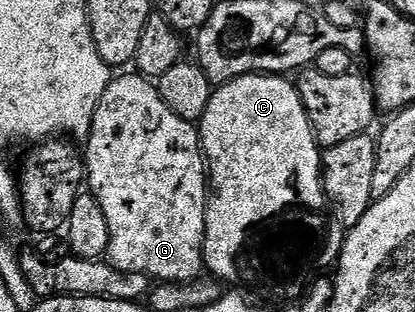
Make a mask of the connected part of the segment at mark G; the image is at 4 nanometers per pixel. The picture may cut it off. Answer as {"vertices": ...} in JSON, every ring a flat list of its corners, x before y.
{"vertices":[[137,73,111,78,104,97,100,97,100,105,94,114,94,120,90,126,90,133,84,140,84,166,86,168,85,182,88,184,89,194,100,201,104,209,104,217,108,217,108,233,110,234,110,249,108,261,116,269,128,273,144,273,151,280,164,283,189,283,203,274,202,246,204,245,204,233,206,232,206,205,208,202,208,164,202,153,202,141,200,131,195,124,184,121,164,105,157,86,151,80,143,79]]}

